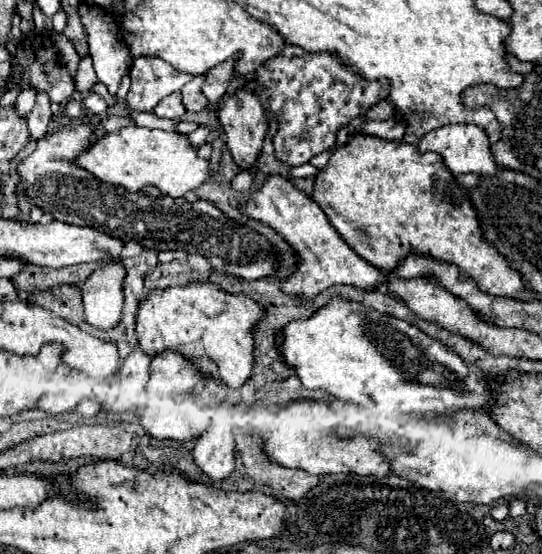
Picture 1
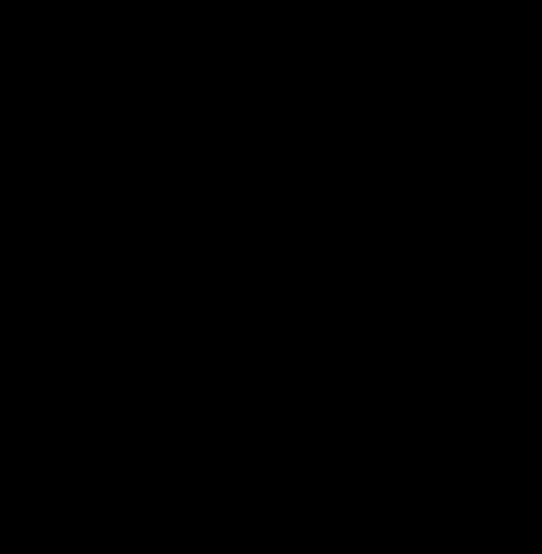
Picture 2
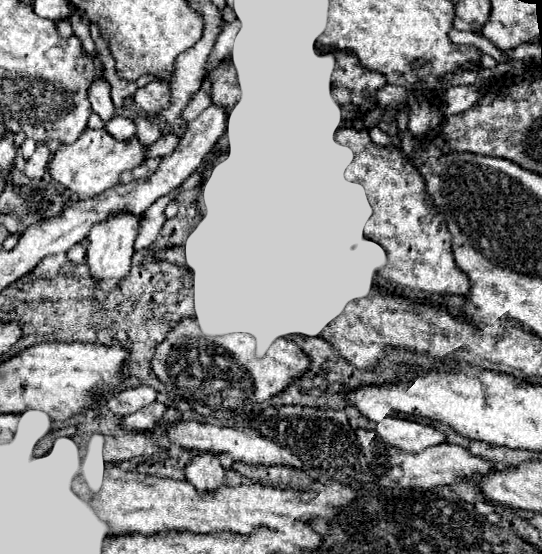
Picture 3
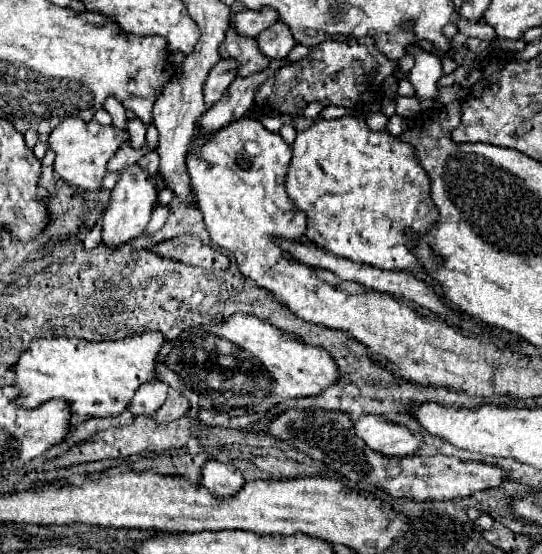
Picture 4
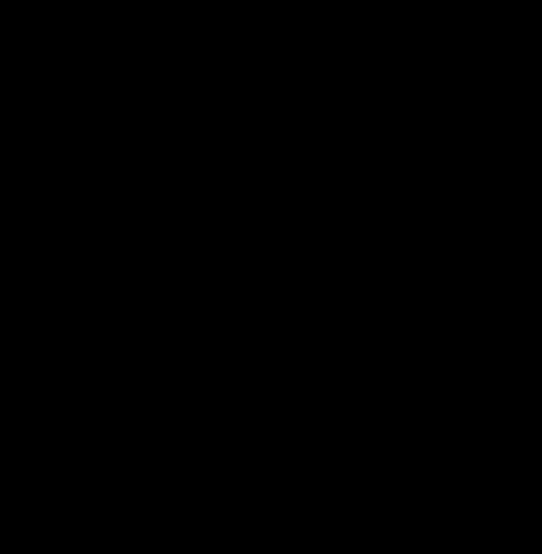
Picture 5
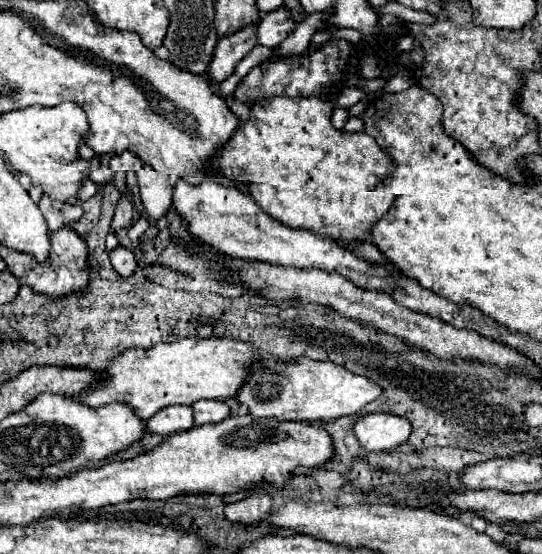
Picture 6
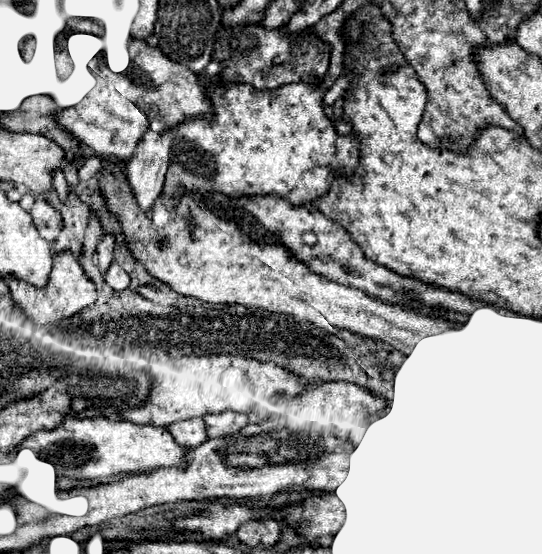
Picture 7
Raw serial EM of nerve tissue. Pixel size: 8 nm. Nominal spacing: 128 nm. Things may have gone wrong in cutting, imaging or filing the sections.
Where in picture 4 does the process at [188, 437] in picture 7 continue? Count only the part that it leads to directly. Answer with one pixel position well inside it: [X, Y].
[151, 397]

